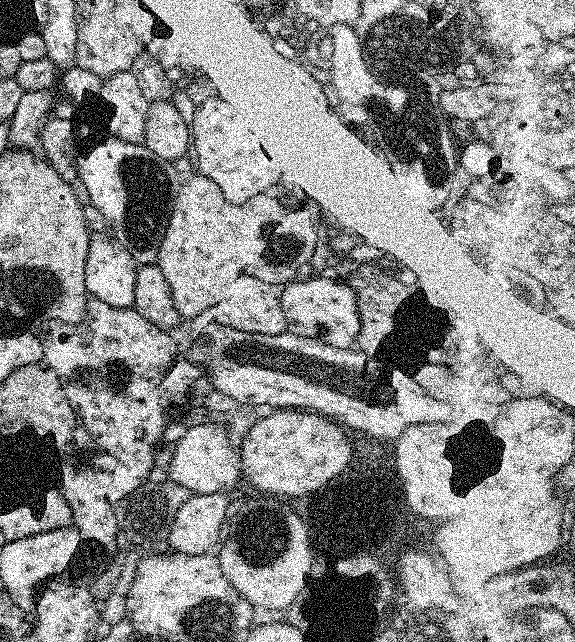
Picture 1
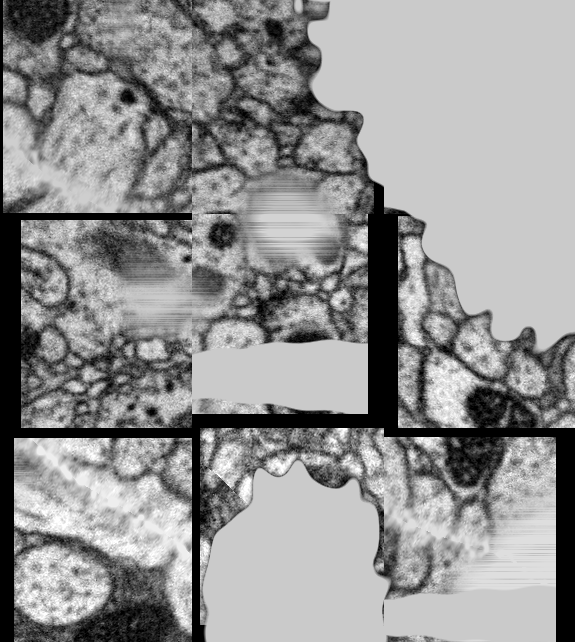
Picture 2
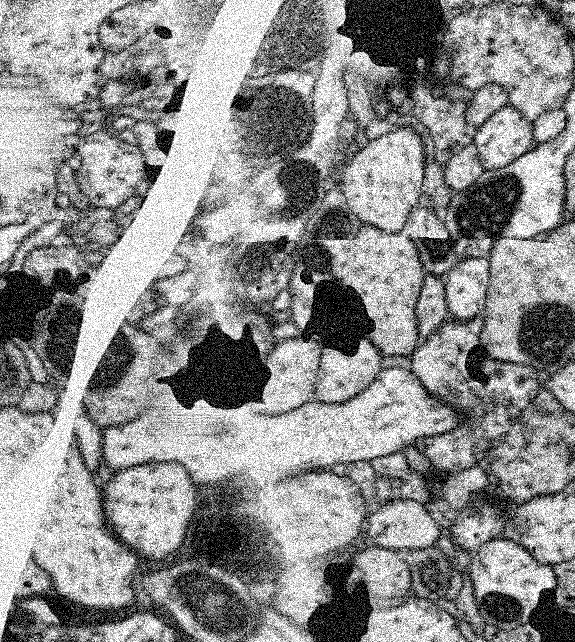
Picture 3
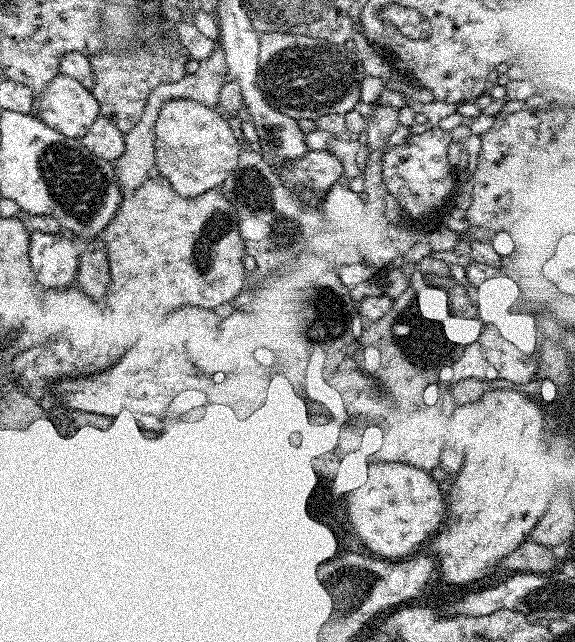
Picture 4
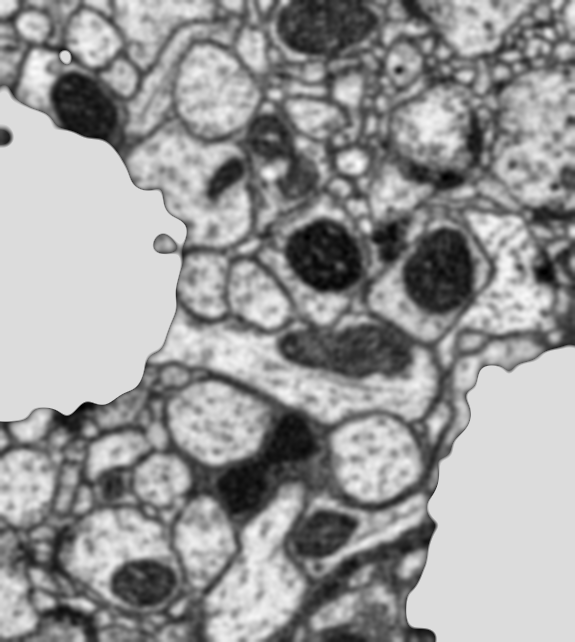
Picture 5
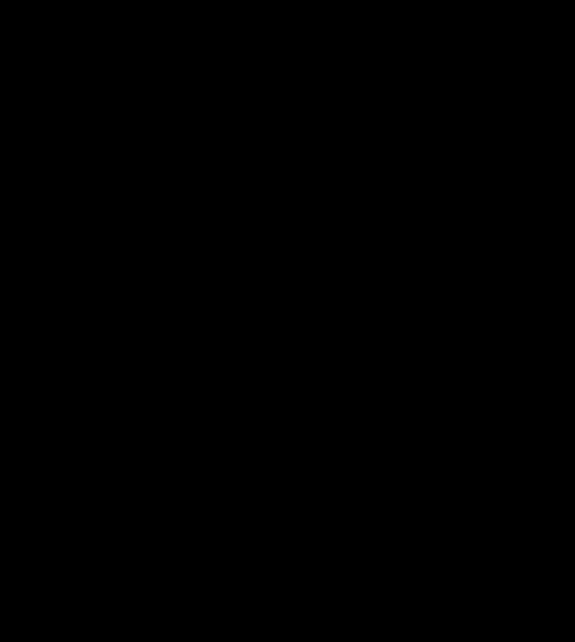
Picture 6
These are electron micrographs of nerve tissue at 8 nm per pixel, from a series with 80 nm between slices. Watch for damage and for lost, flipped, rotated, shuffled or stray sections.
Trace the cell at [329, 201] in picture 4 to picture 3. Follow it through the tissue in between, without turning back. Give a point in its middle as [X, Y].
[216, 228]

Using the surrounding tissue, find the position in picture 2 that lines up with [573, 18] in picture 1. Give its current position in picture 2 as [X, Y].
[98, 337]

